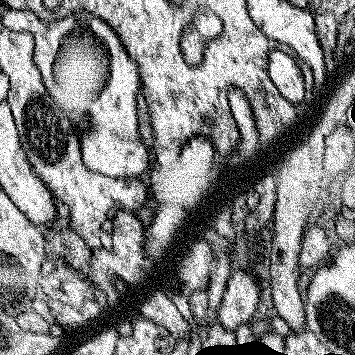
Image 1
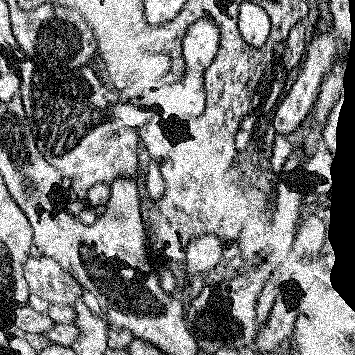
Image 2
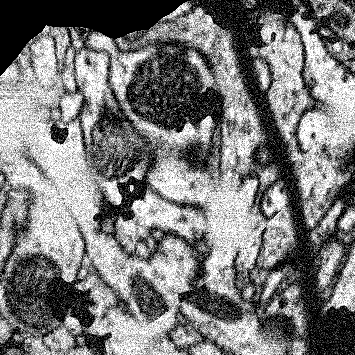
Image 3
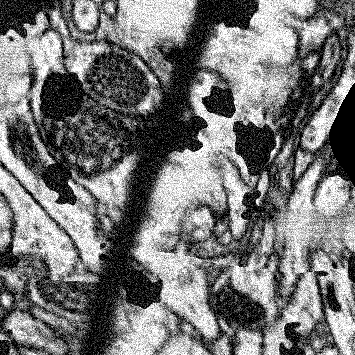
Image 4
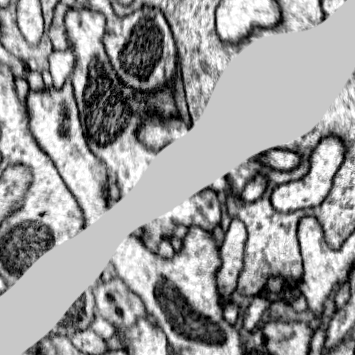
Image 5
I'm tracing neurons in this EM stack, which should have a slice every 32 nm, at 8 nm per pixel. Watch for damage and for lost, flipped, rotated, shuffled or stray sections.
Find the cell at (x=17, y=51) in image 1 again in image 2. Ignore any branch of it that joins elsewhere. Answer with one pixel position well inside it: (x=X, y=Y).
(x=92, y=129)

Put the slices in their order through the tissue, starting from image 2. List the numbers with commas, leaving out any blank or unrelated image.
2, 4, 5, 3, 1

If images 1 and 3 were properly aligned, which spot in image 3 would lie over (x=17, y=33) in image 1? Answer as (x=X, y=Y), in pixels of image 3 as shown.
(x=93, y=53)

